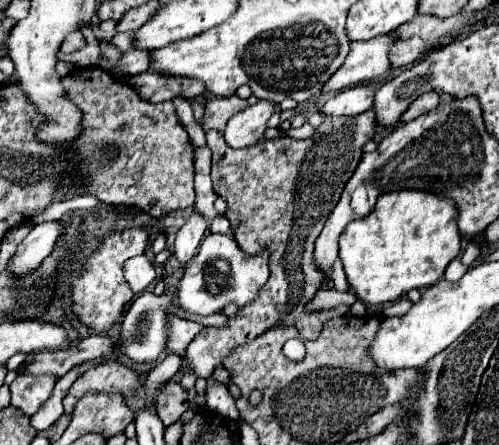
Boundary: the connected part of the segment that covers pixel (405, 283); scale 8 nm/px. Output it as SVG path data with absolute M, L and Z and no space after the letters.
M404 189L380 195L374 211L364 219L348 223L340 235L340 259L346 279L356 297L368 305L382 305L400 299L412 289L434 285L442 277L446 265L460 253L460 233L456 227L456 217L458 213L452 201L436 199L426 191Z

